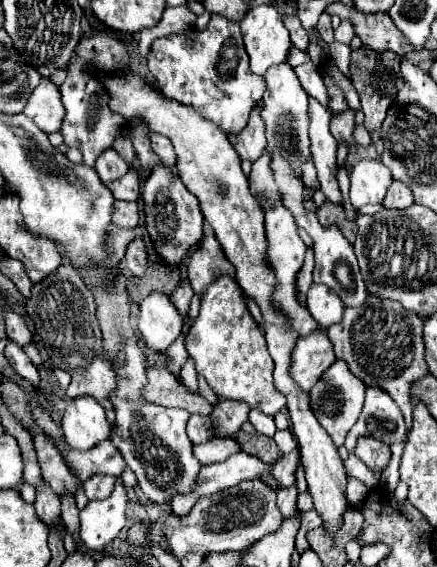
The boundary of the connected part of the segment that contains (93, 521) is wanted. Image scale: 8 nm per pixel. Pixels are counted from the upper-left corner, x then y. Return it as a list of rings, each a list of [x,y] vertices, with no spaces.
[[[117,479],[113,493],[101,501],[89,501],[81,511],[81,541],[93,549],[101,551],[113,541],[125,527],[125,509],[129,497],[123,479]]]

